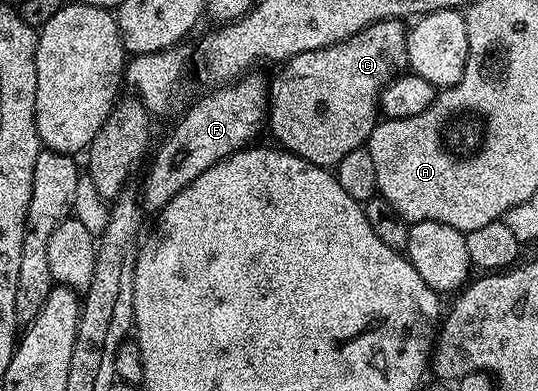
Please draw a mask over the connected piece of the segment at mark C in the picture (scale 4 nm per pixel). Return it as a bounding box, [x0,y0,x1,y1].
[270,20,398,166]

